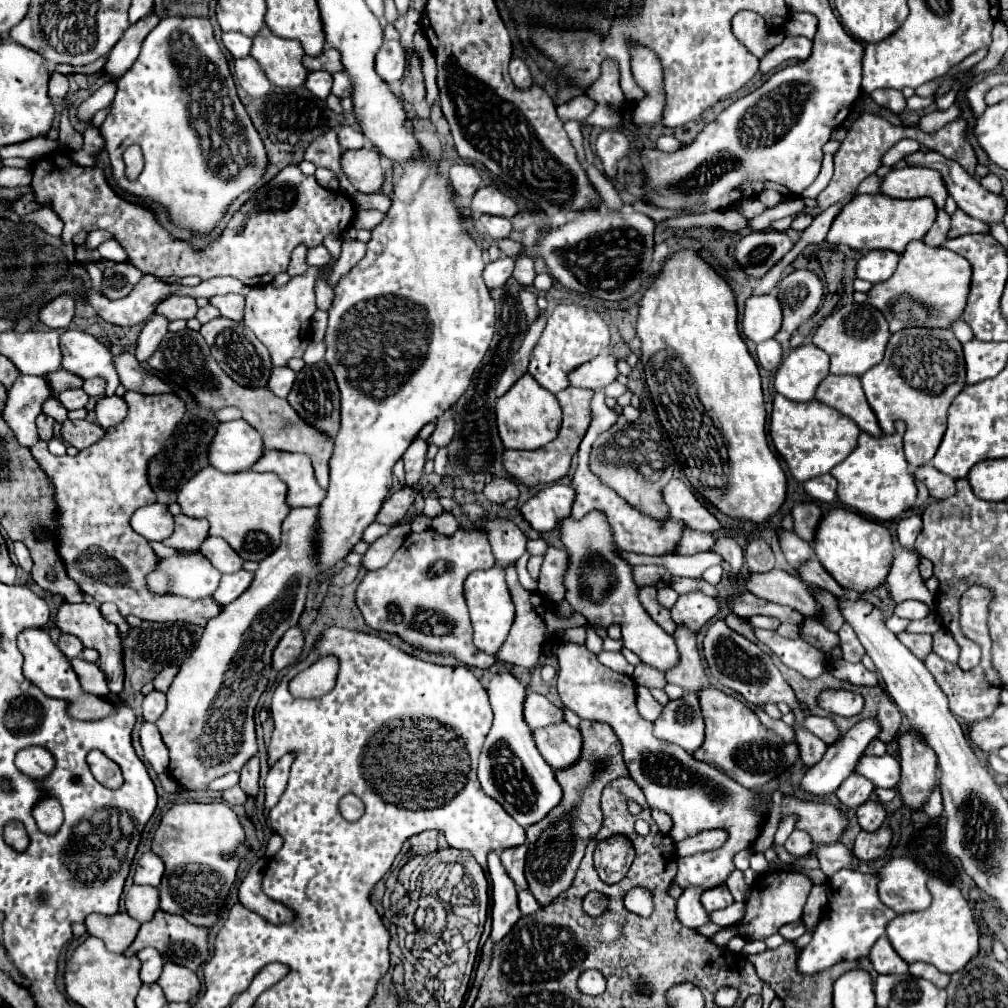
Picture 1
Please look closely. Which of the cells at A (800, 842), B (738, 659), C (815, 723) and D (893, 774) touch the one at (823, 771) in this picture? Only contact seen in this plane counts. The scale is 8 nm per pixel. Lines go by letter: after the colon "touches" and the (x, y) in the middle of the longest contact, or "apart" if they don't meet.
A: apart
B: touches (821, 758)
C: touches (835, 742)
D: touches (858, 761)

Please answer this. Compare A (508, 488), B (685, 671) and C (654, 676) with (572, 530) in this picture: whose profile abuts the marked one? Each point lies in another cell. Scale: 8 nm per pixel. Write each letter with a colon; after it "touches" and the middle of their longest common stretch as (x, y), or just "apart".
A: apart
B: touches (678, 654)
C: touches (654, 668)

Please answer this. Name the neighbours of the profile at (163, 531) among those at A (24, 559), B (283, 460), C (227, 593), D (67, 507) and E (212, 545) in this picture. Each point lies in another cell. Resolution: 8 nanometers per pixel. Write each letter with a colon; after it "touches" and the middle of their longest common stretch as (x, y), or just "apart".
A: apart
B: apart
C: apart
D: touches (131, 516)
E: apart

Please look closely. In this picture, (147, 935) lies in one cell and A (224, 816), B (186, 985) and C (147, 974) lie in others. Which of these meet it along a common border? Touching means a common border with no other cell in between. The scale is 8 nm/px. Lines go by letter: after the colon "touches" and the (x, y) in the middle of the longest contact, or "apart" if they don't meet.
A: touches (183, 917)
B: touches (182, 965)
C: touches (155, 949)

